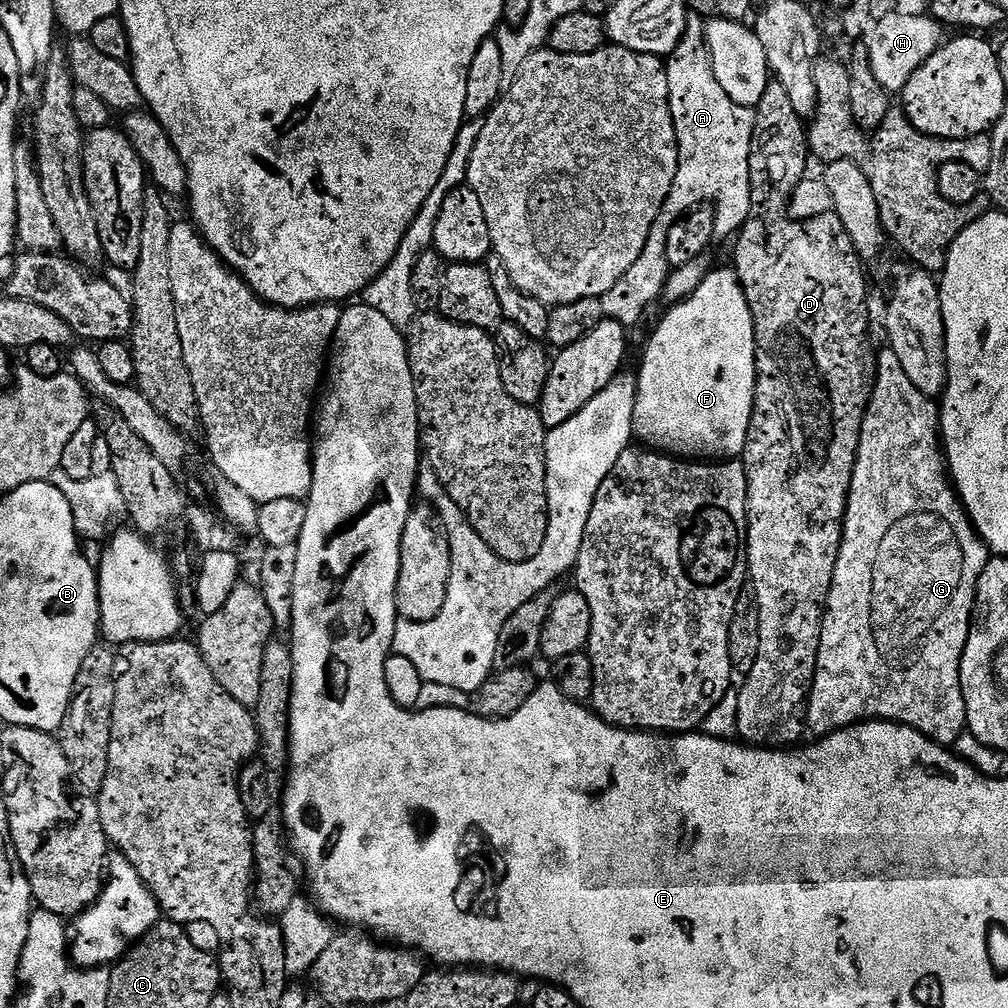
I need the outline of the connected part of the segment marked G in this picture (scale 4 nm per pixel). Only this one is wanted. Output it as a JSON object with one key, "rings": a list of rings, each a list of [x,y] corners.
{"rings":[[[884,350],[884,353],[882,353],[882,354],[881,354],[881,353],[879,353],[879,356],[878,356],[878,361],[877,361],[877,364],[876,364],[876,372],[877,372],[877,374],[876,374],[876,385],[875,385],[875,387],[873,387],[873,388],[872,388],[872,403],[871,403],[871,405],[870,405],[870,411],[869,411],[869,413],[868,413],[868,415],[867,415],[867,417],[866,417],[866,419],[865,419],[865,421],[864,421],[864,429],[863,429],[863,431],[861,431],[861,432],[860,432],[860,450],[859,450],[859,452],[858,452],[858,454],[857,454],[857,455],[856,455],[856,472],[855,472],[855,473],[854,473],[854,474],[853,474],[853,475],[852,475],[852,490],[851,490],[851,493],[850,493],[850,495],[849,495],[849,498],[848,498],[848,511],[847,511],[847,513],[846,513],[846,515],[845,515],[845,518],[844,518],[844,540],[843,540],[843,541],[842,541],[842,543],[840,543],[840,557],[839,557],[839,558],[838,558],[838,562],[837,562],[837,563],[836,563],[836,569],[835,569],[835,570],[834,570],[834,578],[833,578],[833,579],[832,579],[832,589],[831,589],[831,590],[830,590],[830,594],[829,594],[829,595],[828,595],[828,602],[827,602],[827,605],[826,605],[826,607],[825,607],[825,610],[824,610],[824,625],[823,625],[823,626],[822,626],[822,638],[821,638],[821,639],[820,639],[820,645],[819,645],[819,646],[818,646],[818,662],[817,662],[817,663],[816,663],[816,673],[815,673],[815,674],[814,674],[814,682],[813,682],[813,683],[812,683],[812,693],[811,693],[811,694],[810,694],[810,695],[809,695],[809,696],[808,696],[808,719],[807,719],[807,721],[806,721],[806,728],[807,728],[807,731],[808,731],[808,732],[809,732],[809,733],[811,733],[811,735],[812,735],[812,732],[813,732],[813,734],[814,734],[814,735],[813,735],[813,737],[816,737],[816,738],[823,738],[823,737],[825,737],[825,736],[829,736],[829,734],[830,734],[830,733],[832,733],[832,732],[837,732],[837,731],[838,731],[838,730],[842,730],[842,729],[843,729],[843,728],[848,728],[848,727],[849,727],[849,726],[851,726],[851,725],[852,725],[852,724],[858,724],[858,723],[861,723],[861,722],[863,722],[863,721],[865,721],[865,720],[889,720],[889,721],[890,721],[890,722],[894,722],[894,723],[895,723],[895,724],[905,724],[905,725],[906,725],[906,726],[910,726],[910,727],[911,727],[911,728],[913,728],[913,729],[914,729],[914,730],[918,730],[918,731],[919,731],[919,732],[921,732],[921,733],[922,733],[922,734],[926,734],[926,735],[927,735],[927,736],[929,736],[929,738],[931,738],[931,739],[932,739],[932,740],[933,740],[933,741],[934,741],[934,742],[938,742],[938,743],[939,743],[939,744],[943,744],[943,745],[945,745],[945,746],[952,746],[952,745],[955,745],[955,743],[956,743],[956,740],[957,740],[957,739],[958,739],[958,738],[959,738],[959,736],[960,736],[960,735],[962,735],[962,734],[963,734],[963,733],[964,733],[964,732],[965,732],[965,731],[966,731],[966,729],[967,729],[967,726],[968,726],[968,715],[967,715],[967,714],[966,714],[966,698],[965,698],[965,697],[964,697],[964,690],[963,690],[963,688],[962,688],[962,682],[961,682],[961,681],[960,681],[960,667],[961,667],[961,666],[962,666],[962,660],[963,660],[963,658],[964,658],[964,653],[965,653],[965,652],[967,652],[967,651],[968,651],[968,635],[969,635],[969,634],[971,634],[971,632],[972,632],[972,626],[973,626],[973,623],[974,623],[974,613],[975,613],[975,611],[976,611],[976,609],[977,609],[977,607],[978,607],[978,605],[977,605],[977,602],[976,602],[976,591],[977,591],[977,590],[979,590],[979,588],[980,588],[980,579],[981,579],[981,578],[982,578],[982,574],[983,574],[983,573],[984,573],[984,568],[985,568],[985,566],[987,566],[987,565],[988,565],[988,561],[989,561],[989,559],[990,559],[990,549],[989,549],[989,547],[988,547],[988,545],[987,545],[987,544],[985,544],[985,543],[984,543],[984,541],[983,541],[983,540],[981,540],[981,539],[980,539],[980,533],[979,533],[979,532],[977,532],[977,531],[976,531],[976,529],[975,529],[975,528],[973,528],[973,527],[972,527],[972,521],[971,521],[971,520],[969,520],[969,518],[968,518],[968,513],[967,513],[967,511],[966,511],[966,509],[965,509],[965,507],[964,507],[964,505],[963,505],[963,504],[961,504],[961,503],[960,503],[960,498],[959,498],[959,496],[957,496],[957,494],[956,494],[956,489],[955,489],[955,487],[954,487],[954,485],[953,485],[953,483],[952,483],[952,481],[951,481],[951,479],[950,479],[950,473],[949,473],[949,471],[948,471],[948,466],[947,466],[947,463],[946,463],[946,457],[945,457],[945,454],[944,454],[944,450],[943,450],[943,447],[942,447],[942,435],[941,435],[941,428],[940,428],[940,409],[939,409],[939,407],[938,407],[938,404],[937,404],[937,401],[936,401],[936,400],[935,400],[935,399],[933,399],[933,397],[931,397],[931,396],[927,396],[927,395],[926,395],[926,394],[922,394],[922,390],[918,390],[918,386],[914,386],[914,382],[910,382],[910,378],[906,378],[906,370],[902,370],[902,362],[898,362],[898,354],[894,354],[894,353],[893,353],[893,352],[892,352],[892,351],[890,351],[890,350]]]}

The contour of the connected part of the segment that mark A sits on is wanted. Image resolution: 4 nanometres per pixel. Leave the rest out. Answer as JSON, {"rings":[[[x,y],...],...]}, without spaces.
{"rings":[[[700,26],[696,36],[692,35],[686,34],[666,60],[670,110],[678,142],[678,174],[674,174],[674,186],[650,230],[652,242],[667,240],[672,227],[701,206],[714,205],[717,241],[735,237],[751,212],[750,160],[757,113],[738,106],[714,78],[707,27]]]}

